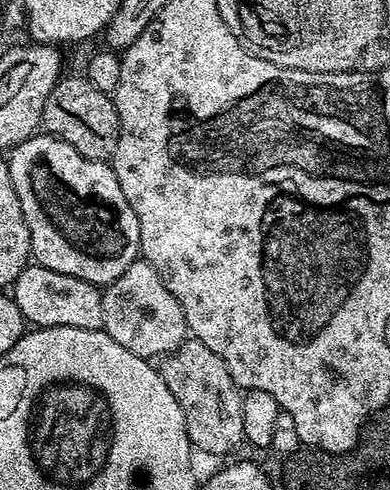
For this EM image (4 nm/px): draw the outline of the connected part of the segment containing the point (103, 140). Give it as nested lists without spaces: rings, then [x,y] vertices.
[[[61,77],[58,80],[47,97],[41,122],[48,134],[67,141],[88,159],[112,160],[119,145],[119,113],[112,94],[95,89],[95,85],[91,85],[91,81],[84,77]]]

